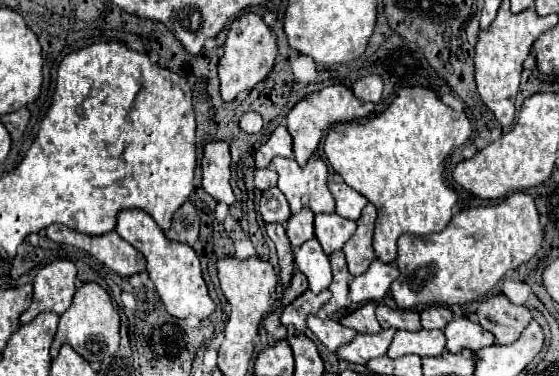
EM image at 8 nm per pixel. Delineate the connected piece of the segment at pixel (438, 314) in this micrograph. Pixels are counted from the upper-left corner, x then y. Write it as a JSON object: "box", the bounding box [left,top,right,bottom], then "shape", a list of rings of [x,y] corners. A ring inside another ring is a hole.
{"box":[420,306,452,330],"shape":[[[430,306],[420,312],[420,318],[422,318],[422,328],[444,330],[444,326],[452,320],[452,312],[442,306]]]}

